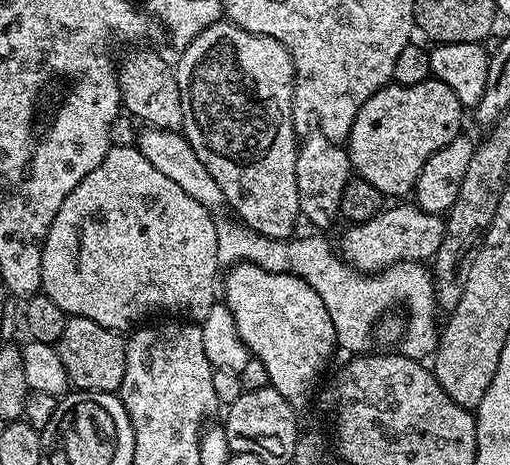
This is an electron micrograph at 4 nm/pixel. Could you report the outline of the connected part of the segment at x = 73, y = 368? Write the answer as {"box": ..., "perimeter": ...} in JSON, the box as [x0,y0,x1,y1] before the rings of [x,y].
{"box":[55,317,128,394],"perimeter":[[[69,317],[66,328],[55,345],[62,360],[62,368],[75,389],[107,394],[116,394],[122,384],[122,376],[126,376],[127,347],[128,343],[121,331],[102,328],[102,324],[94,320],[73,317]]]}

